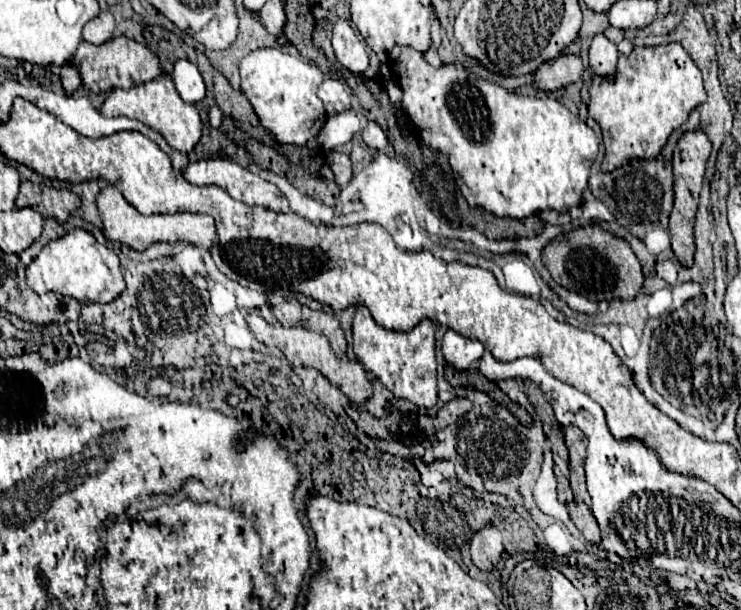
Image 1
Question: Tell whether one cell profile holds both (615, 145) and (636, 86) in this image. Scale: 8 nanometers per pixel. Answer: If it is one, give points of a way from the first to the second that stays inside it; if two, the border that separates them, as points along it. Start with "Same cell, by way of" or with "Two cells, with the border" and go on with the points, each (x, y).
Same cell, by way of (626, 118)

